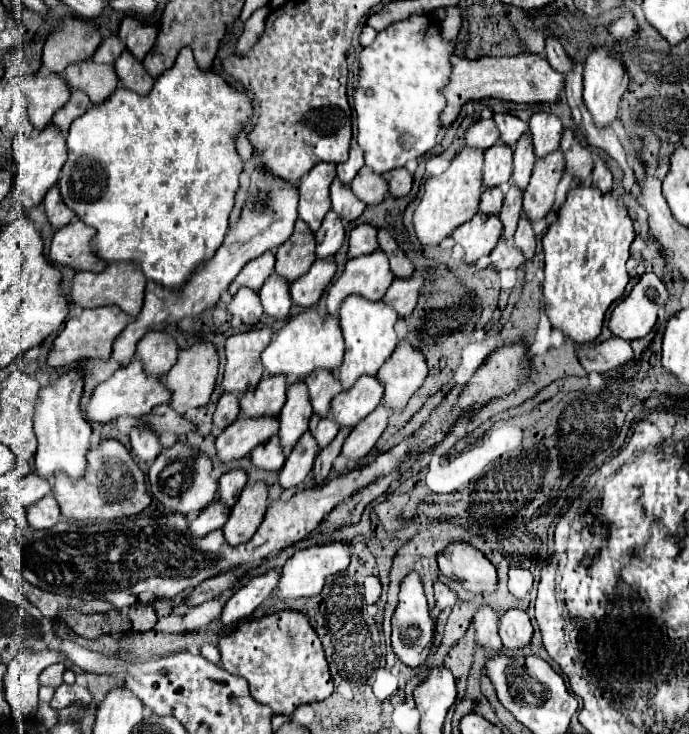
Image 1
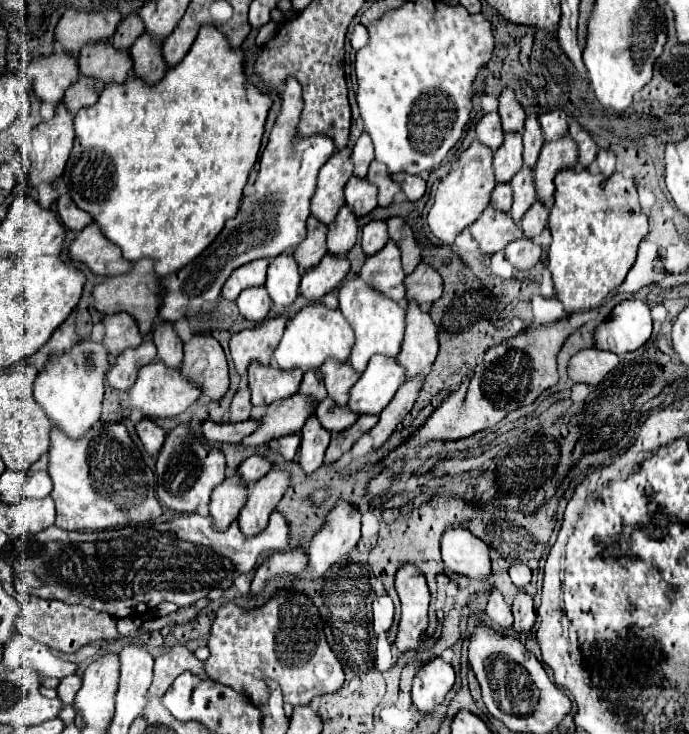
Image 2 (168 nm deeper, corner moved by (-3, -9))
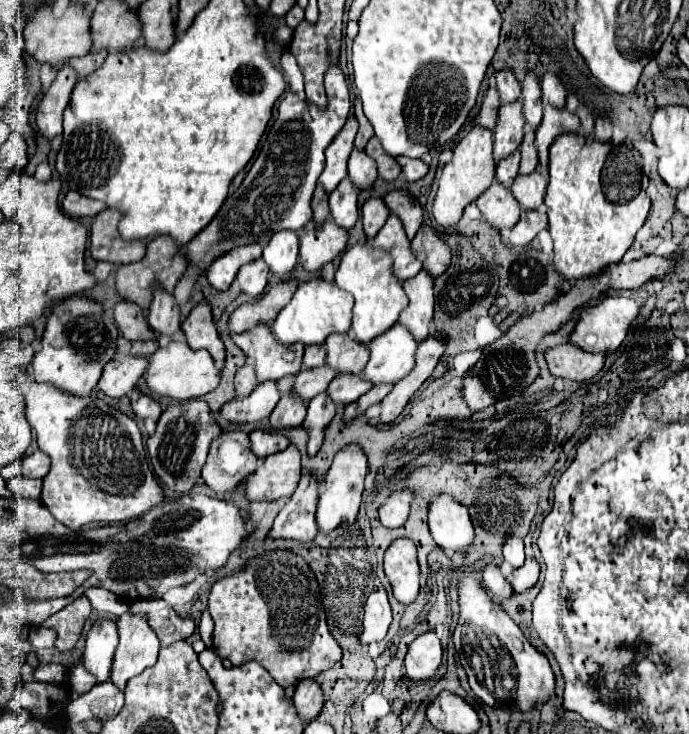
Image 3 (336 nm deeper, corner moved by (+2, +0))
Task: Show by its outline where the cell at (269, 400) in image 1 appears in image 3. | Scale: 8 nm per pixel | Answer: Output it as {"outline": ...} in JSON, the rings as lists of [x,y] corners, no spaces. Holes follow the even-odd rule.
{"outline":[[[258,326],[256,330],[238,334],[232,340],[254,364],[258,382],[278,382],[280,378],[302,370],[304,346],[300,346],[300,342],[296,346],[280,346],[274,342],[268,326]]]}

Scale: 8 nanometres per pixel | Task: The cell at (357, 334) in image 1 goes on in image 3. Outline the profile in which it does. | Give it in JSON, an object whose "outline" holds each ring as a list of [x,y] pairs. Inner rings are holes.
{"outline":[[[356,244],[344,252],[336,270],[336,286],[354,296],[354,318],[350,334],[360,344],[368,344],[376,336],[390,330],[398,322],[400,312],[408,306],[408,296],[392,274],[392,260],[388,254],[372,248],[370,244]]]}

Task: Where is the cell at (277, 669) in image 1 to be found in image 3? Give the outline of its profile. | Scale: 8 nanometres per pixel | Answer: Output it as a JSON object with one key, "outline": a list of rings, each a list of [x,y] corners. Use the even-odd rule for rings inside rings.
{"outline":[[[276,550],[254,558],[240,572],[220,578],[210,590],[208,610],[214,620],[214,652],[222,660],[230,660],[234,666],[256,660],[282,688],[296,686],[304,678],[316,678],[318,674],[330,670],[342,658],[342,650],[338,642],[330,636],[326,626],[326,614],[322,608],[322,594],[318,582],[308,564],[288,550]]]}

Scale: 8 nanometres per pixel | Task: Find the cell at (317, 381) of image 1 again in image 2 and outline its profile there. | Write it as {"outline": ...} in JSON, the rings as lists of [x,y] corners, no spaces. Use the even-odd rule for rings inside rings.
{"outline":[[[327,359],[321,367],[321,373],[329,397],[333,397],[339,405],[345,405],[349,401],[349,391],[361,377],[357,371],[353,371],[353,367],[349,367],[349,363],[337,363],[337,359]]]}

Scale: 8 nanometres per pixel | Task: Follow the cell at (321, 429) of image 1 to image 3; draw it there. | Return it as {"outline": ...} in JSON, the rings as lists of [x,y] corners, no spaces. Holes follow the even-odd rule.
{"outline":[[[336,376],[326,394],[330,396],[330,400],[334,404],[342,404],[342,406],[348,406],[352,402],[356,402],[362,394],[366,394],[366,390],[372,388],[368,386],[368,382],[360,382],[360,376]]]}

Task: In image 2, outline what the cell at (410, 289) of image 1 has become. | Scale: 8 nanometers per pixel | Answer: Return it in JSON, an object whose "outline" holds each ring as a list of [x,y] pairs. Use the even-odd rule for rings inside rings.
{"outline":[[[421,261],[413,273],[405,277],[407,299],[417,299],[421,305],[431,305],[441,297],[443,279],[441,275],[425,261]]]}

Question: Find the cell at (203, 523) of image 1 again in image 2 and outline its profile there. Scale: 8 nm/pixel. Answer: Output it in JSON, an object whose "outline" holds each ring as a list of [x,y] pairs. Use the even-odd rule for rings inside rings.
{"outline":[[[229,473],[223,483],[213,489],[211,495],[211,517],[215,519],[215,527],[219,531],[227,529],[233,519],[237,519],[241,507],[247,499],[247,487],[241,483],[237,473]]]}

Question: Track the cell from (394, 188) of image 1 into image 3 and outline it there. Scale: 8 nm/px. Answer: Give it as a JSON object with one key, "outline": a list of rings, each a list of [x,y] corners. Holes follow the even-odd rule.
{"outline":[[[406,160],[406,164],[402,166],[402,172],[404,172],[404,176],[406,176],[408,182],[416,182],[422,176],[426,176],[428,164],[424,164],[422,160]]]}

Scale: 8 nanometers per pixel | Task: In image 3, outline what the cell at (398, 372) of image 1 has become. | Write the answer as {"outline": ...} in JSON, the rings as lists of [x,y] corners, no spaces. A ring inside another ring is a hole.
{"outline":[[[420,270],[414,278],[402,282],[406,296],[410,298],[408,308],[400,314],[400,324],[408,328],[416,342],[424,342],[430,336],[430,320],[434,312],[434,280],[426,270]]]}

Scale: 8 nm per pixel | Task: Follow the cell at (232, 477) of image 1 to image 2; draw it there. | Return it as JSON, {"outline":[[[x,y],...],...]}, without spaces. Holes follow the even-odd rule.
{"outline":[[[251,455],[251,457],[247,457],[247,459],[239,465],[237,473],[241,475],[243,483],[249,485],[249,483],[259,481],[259,479],[261,479],[263,475],[267,475],[271,469],[273,469],[273,461],[271,461],[271,459],[261,457],[261,455]]]}

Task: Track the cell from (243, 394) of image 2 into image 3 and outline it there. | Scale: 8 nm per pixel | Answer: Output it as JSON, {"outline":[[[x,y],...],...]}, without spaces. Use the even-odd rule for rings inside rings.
{"outline":[[[246,362],[238,374],[236,374],[236,380],[234,380],[234,386],[236,386],[236,398],[246,398],[254,386],[256,386],[256,372],[252,370],[252,364]]]}

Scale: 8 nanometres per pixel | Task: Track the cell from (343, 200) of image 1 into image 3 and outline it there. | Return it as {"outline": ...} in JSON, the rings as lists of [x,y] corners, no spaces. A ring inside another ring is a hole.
{"outline":[[[352,150],[350,160],[348,160],[348,178],[352,180],[352,184],[356,186],[356,190],[364,190],[370,188],[376,180],[376,162],[372,162],[372,158],[366,156],[366,152],[360,150]]]}

